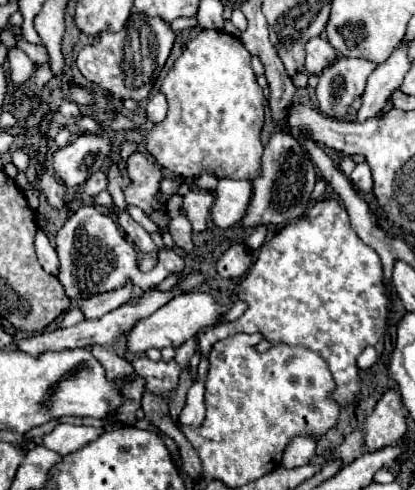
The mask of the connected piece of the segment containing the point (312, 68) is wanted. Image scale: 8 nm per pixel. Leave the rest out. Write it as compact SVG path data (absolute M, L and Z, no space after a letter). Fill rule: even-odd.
M325 37L309 39L305 45L305 51L307 51L305 71L309 75L319 75L323 69L327 69L337 59L337 51L331 47L331 43Z

